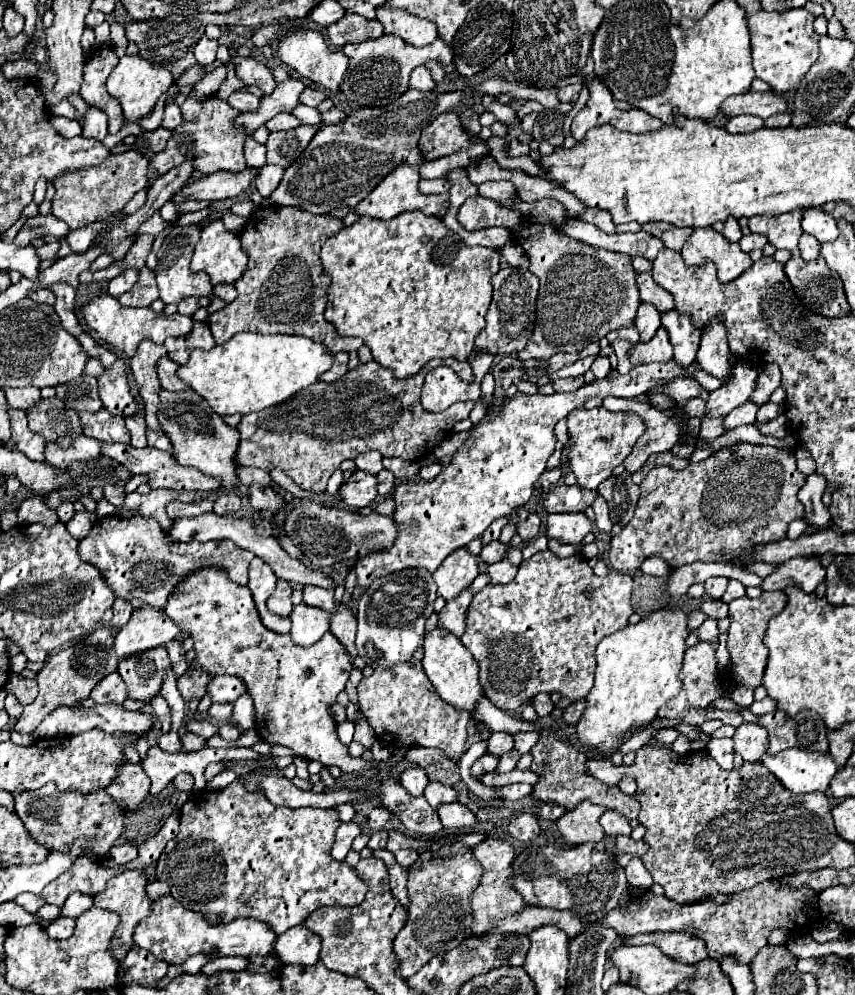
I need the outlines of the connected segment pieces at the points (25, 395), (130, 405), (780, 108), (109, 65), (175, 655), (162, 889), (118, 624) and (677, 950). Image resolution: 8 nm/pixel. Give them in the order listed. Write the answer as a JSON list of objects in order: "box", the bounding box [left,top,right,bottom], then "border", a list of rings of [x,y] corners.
[{"box":[4,388,40,412],"border":[[[4,388],[6,400],[12,408],[20,408],[24,412],[32,410],[40,402],[40,390],[38,388]]]},{"box":[98,358,138,416],"border":[[[116,358],[110,368],[98,376],[98,394],[104,402],[104,408],[116,416],[132,416],[138,412],[138,406],[130,394],[124,360]]]},{"box":[722,92,786,120],"border":[[[746,92],[742,96],[730,96],[730,100],[722,104],[722,112],[726,112],[726,120],[740,114],[752,114],[766,120],[772,114],[786,112],[786,102],[772,92]]]},{"box":[80,46,124,134],"border":[[[102,46],[94,56],[84,64],[84,80],[80,88],[80,96],[108,114],[108,132],[116,134],[124,126],[122,106],[106,92],[106,78],[118,64],[118,58],[110,46]]]},{"box":[166,638,184,662],"border":[[[174,638],[170,644],[166,644],[166,648],[168,648],[168,656],[170,656],[170,660],[172,662],[178,662],[178,660],[182,660],[184,658],[184,648],[182,648],[182,640],[178,640],[178,638]]]},{"box":[146,880,168,900],"border":[[[156,880],[156,882],[150,882],[146,890],[148,890],[148,896],[150,896],[150,900],[156,900],[156,898],[160,898],[160,896],[168,894],[168,884],[166,884],[166,882],[160,882],[160,880]]]},{"box":[112,600,134,630],"border":[[[116,600],[112,608],[114,608],[112,628],[114,628],[114,630],[120,630],[120,628],[130,620],[130,616],[132,616],[132,610],[134,610],[134,608],[130,608],[130,604],[126,604],[126,600]]]},{"box":[624,932,708,964],"border":[[[652,932],[652,934],[638,934],[630,936],[624,940],[626,946],[640,946],[640,944],[656,944],[662,948],[662,952],[678,962],[684,964],[698,964],[700,960],[708,958],[706,952],[706,942],[698,936],[674,932],[674,934],[664,934],[664,932]]]}]

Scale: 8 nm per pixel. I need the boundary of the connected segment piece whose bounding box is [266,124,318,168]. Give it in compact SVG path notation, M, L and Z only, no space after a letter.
M300 124L298 130L286 130L286 132L272 132L266 150L268 150L268 164L278 164L282 168L288 168L292 160L298 158L298 154L310 144L314 134L318 132L316 126Z

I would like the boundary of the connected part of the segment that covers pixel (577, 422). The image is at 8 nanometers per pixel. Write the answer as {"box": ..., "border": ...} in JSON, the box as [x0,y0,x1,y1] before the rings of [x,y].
{"box":[568,408,646,490],"border":[[[576,408],[568,416],[568,434],[570,442],[568,448],[568,464],[570,470],[576,474],[578,484],[588,490],[596,490],[600,482],[604,482],[612,470],[626,460],[632,452],[636,440],[644,434],[646,426],[642,418],[634,412],[610,412],[606,408]]]}

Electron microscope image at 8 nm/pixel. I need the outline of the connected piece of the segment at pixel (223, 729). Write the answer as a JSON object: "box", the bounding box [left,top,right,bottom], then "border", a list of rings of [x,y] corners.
{"box":[220,722,242,740],"border":[[[226,722],[226,724],[220,726],[220,736],[224,740],[236,740],[236,738],[240,738],[240,734],[242,734],[242,730],[232,722]]]}

